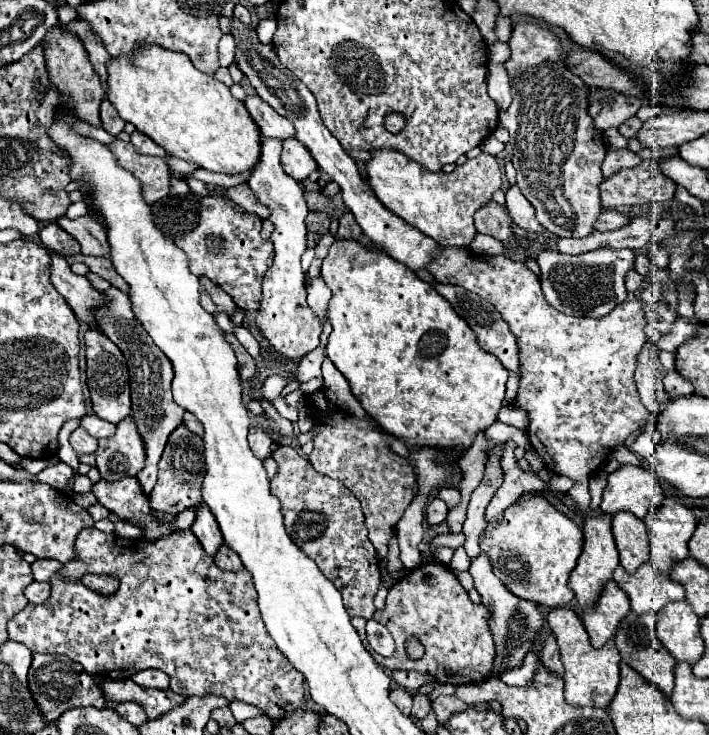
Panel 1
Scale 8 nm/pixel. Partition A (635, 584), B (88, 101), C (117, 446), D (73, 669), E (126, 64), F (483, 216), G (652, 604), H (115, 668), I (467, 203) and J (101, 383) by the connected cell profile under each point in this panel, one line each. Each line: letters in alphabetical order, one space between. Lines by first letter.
A G
B
C
D
E
F
H
I
J

